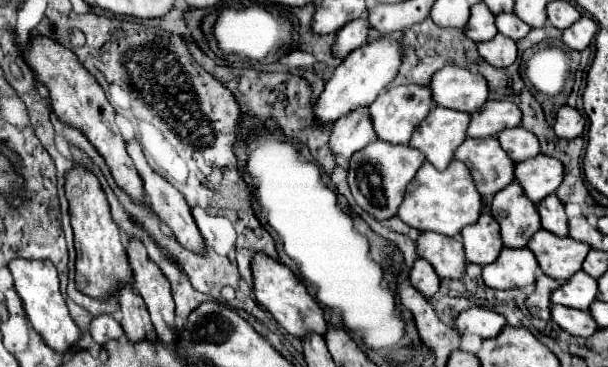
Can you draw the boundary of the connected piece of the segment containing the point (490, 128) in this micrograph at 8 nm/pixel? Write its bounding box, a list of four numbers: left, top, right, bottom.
[469,101,521,137]

